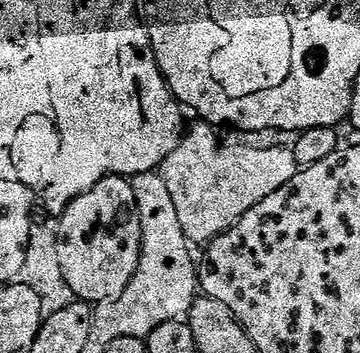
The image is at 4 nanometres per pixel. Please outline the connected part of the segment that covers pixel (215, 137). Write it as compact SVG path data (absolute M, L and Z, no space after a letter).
M204 127L185 134L178 148L162 164L162 173L174 193L174 199L178 201L180 215L196 241L211 241L224 234L251 207L287 187L298 174L295 150L285 148L271 157L267 151L258 152L255 148L241 148L234 141L222 141L219 133Z

